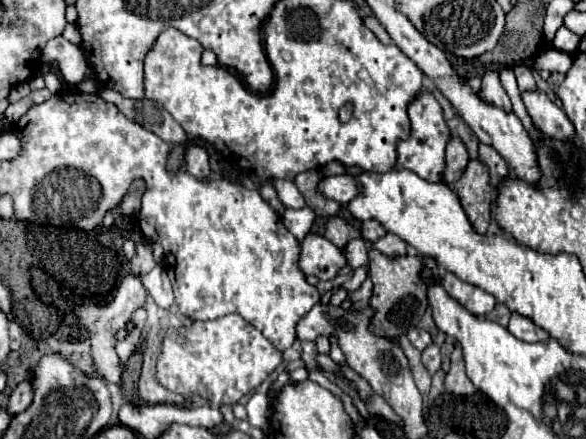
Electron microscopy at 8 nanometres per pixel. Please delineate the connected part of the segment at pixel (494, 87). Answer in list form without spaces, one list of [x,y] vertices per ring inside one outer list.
[[[489,70],[485,76],[483,76],[483,84],[481,84],[481,90],[479,90],[479,96],[493,104],[493,106],[499,106],[503,108],[505,112],[511,112],[511,102],[509,102],[509,96],[505,92],[505,88],[501,86],[501,80],[499,80],[499,72],[497,70]]]

